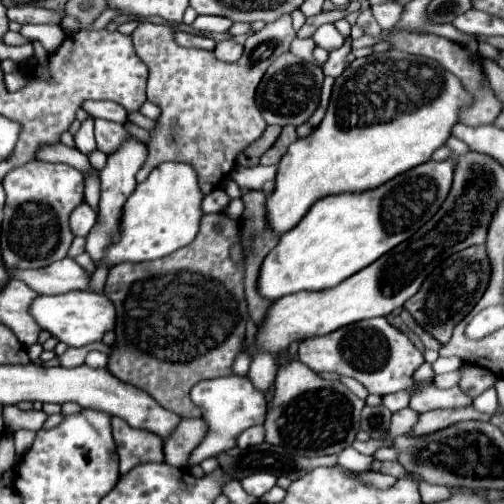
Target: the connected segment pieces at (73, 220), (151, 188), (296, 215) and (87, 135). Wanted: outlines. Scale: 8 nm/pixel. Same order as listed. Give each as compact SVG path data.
M80 203L78 209L74 209L70 215L70 229L76 237L86 237L94 223L96 223L96 211L88 203Z
M174 161L158 165L128 197L120 223L120 241L106 251L104 261L118 265L122 261L140 263L160 259L192 243L202 219L202 199L194 167Z
M396 49L354 59L336 79L326 117L322 119L318 129L314 129L308 137L294 141L288 147L286 155L280 159L276 189L266 199L266 209L270 217L268 225L276 233L286 233L294 225L298 225L298 221L318 199L344 191L358 193L376 189L378 185L384 185L390 177L396 177L416 165L426 163L432 153L448 141L452 127L458 123L462 107L470 107L470 101L474 103L474 97L462 87L462 81L450 71L442 69L440 63L434 63L434 59L410 55Z
M88 117L82 123L82 127L74 135L74 139L76 139L76 149L82 151L84 155L90 155L96 149L96 141L94 141L94 119L92 117Z

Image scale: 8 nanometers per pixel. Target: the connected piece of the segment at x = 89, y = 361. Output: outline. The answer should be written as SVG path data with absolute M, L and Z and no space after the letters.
M99 351L90 352L85 359L85 364L92 368L104 368L107 362L108 356Z

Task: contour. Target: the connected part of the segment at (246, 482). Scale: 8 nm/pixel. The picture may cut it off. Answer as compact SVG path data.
M255 473L254 475L248 475L246 479L242 479L242 487L248 495L254 495L254 497L262 497L266 491L270 491L272 487L276 485L276 477L272 473Z

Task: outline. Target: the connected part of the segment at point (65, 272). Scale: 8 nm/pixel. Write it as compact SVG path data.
M62 259L42 269L10 269L12 279L20 279L40 295L60 295L68 291L92 289L92 273L84 271L74 259Z

